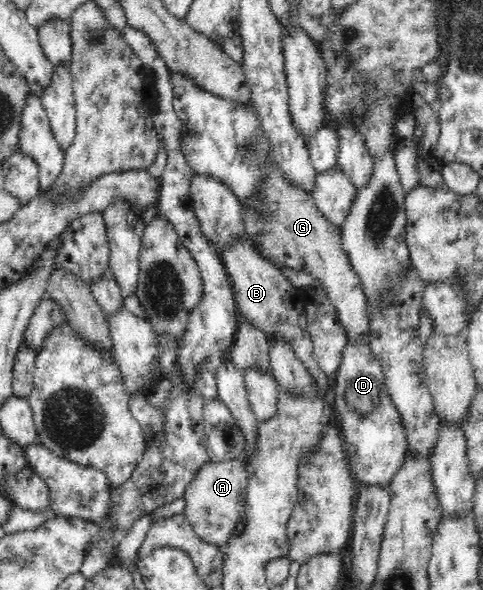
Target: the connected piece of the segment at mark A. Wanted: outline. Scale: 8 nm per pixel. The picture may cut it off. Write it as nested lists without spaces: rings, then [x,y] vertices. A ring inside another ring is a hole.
[[[244,453],[228,461],[207,461],[197,471],[196,477],[185,490],[183,517],[191,524],[201,540],[226,546],[234,536],[237,524],[244,518],[247,506],[248,471],[244,465]]]

